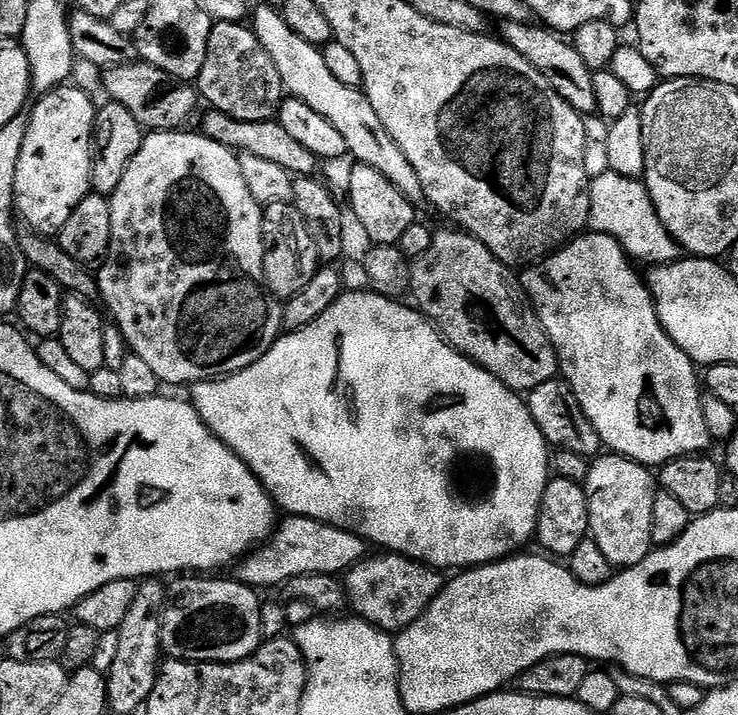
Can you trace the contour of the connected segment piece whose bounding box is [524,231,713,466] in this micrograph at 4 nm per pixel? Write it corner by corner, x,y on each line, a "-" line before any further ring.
589,231
587,234
577,236
571,244
531,267
527,271
524,281
529,301
538,314
547,336
551,338
552,344
556,347
561,375
574,390
574,394
578,398
584,413
590,418
591,424
598,430
601,443
615,455
629,457
645,466
653,466
652,464
663,466
669,460
677,460
679,456
695,456
707,453
709,451
708,444
713,443
713,438
708,433
706,418
702,412
702,380
698,375
697,365
693,364
692,359
669,338
668,332
665,331
660,319
657,318
656,304
652,300
652,293
645,279
642,276
639,277
631,266
634,267
630,263
623,246
617,240
603,236
600,232

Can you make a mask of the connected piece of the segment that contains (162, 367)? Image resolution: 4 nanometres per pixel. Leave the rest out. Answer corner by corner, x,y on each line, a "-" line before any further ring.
192,130
149,131
145,135
138,154
134,154
134,162
126,166
126,174
122,174
122,182
118,182
118,190
114,190
110,198
112,241
107,260
98,268
98,296
99,299
104,299
103,307
112,311
111,319
120,328
131,355
144,359
165,385
191,386
202,380
219,380
222,376
233,376
235,372
246,370
246,366
258,362
262,354
266,354
276,345
284,328
281,301
268,291
264,283
264,208
254,198
254,194
250,194
250,189
242,178
240,157
226,146
206,138
199,131
188,131

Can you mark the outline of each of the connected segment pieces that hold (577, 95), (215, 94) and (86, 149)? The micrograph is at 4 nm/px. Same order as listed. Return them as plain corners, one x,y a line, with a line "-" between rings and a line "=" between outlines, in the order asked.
506,20
499,27
499,39
514,50
518,50
518,54
522,54
522,58
526,58
526,62
530,62
534,70
538,70
538,74
542,74
542,78
546,78
546,82
554,86
556,93
566,102
570,102
570,106
574,106
576,112
581,114
596,112
597,98
594,94
593,71
578,55
578,50
574,50
571,39
534,22
523,24
=
217,21
213,25
206,62
196,88
213,111
244,122
273,119
286,99
282,74
278,74
274,60
258,42
251,27
239,21
=
61,86
39,97
40,102
32,112
30,110
26,142
22,142
22,158
18,158
14,208
19,219
24,219
36,234
59,234
69,221
70,214
74,214
78,202
92,192
92,153
98,108
92,105
91,98
82,89
72,87

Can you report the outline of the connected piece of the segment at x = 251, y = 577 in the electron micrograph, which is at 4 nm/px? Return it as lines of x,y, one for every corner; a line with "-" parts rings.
289,515
284,519
279,521
274,535
264,545
239,561
234,576
240,583
263,590
270,586
283,586
290,578
298,578
302,574
339,577
369,555
370,548
364,537
355,536
353,532
305,516

